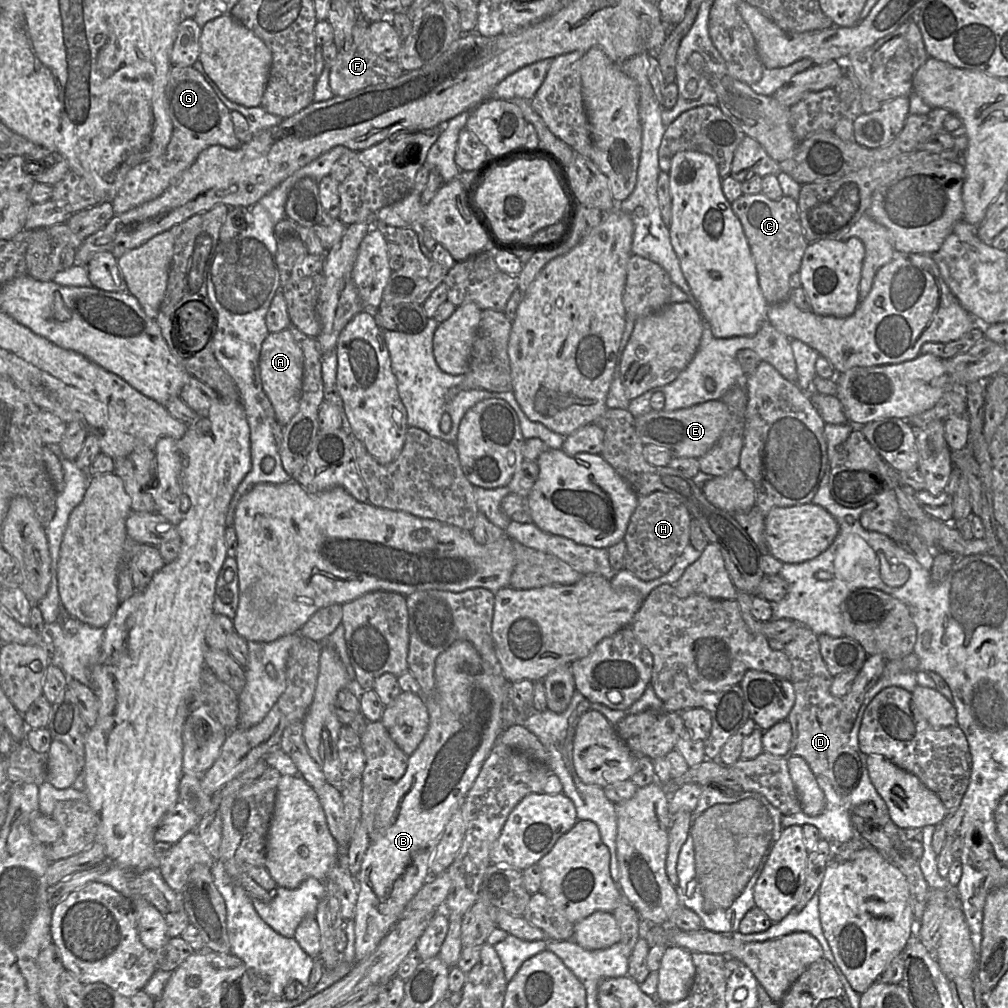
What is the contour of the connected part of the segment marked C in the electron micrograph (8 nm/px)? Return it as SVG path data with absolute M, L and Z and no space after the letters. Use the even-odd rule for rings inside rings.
M742 194L731 203L731 208L740 220L755 263L761 291L769 304L788 299L791 287L790 276L799 271L803 254L808 247L799 217L797 202L782 196L771 200L764 194Z

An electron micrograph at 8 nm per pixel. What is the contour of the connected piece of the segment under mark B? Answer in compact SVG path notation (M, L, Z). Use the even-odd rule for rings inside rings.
M456 641L437 656L434 667L434 688L429 695L424 697L424 702L429 715L429 725L427 732L416 750L411 755L409 755L407 768L404 775L393 786L391 786L385 794L376 813L371 832L367 832L369 836L368 848L364 855L361 868L355 877L359 887L355 915L353 918L355 930L355 962L363 960L377 948L380 941L401 919L408 902L415 896L423 884L432 876L429 872L429 863L438 840L443 833L445 825L447 824L452 814L460 808L465 795L471 788L480 771L483 761L493 746L497 743L497 741L499 741L499 736L503 731L502 701L504 701L504 685L501 685L500 676L501 675L493 675L492 669L483 661L478 651L468 641Z

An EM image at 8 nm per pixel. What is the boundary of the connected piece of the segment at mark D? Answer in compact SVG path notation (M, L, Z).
M798 624L795 637L785 644L792 674L790 682L795 694L794 705L787 717L791 725L789 755L803 758L816 777L826 778L841 796L848 796L858 786L862 763L849 744L849 733L839 724L842 699L830 693L833 676L822 659L817 635L806 625Z

